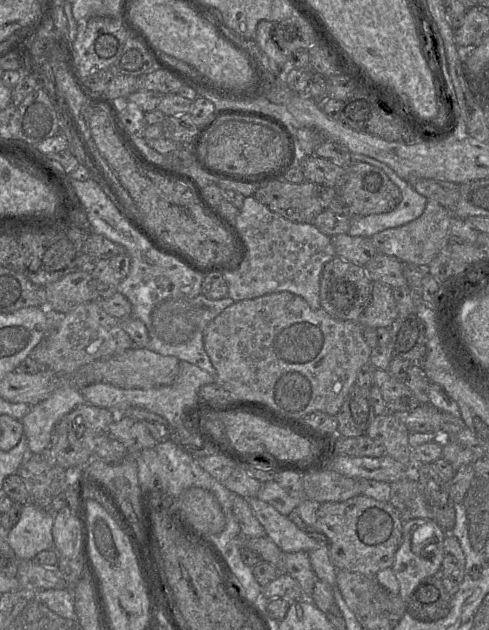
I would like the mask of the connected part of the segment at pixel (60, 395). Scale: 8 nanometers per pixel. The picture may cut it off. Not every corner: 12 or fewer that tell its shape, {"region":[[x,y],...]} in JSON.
{"region":[[61,384],[21,419],[32,453],[50,447],[54,426],[86,403]]}

